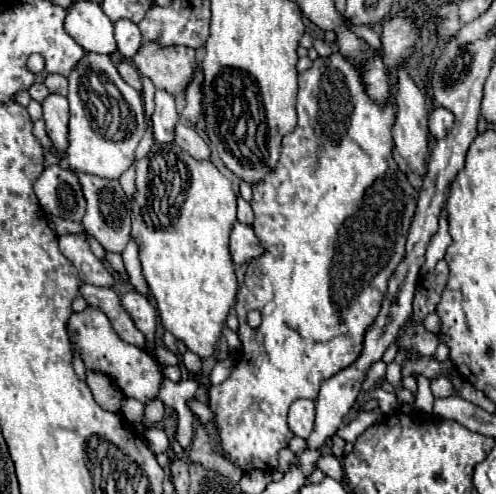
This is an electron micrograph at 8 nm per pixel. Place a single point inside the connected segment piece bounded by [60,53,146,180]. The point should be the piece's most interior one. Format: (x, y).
(89, 152)

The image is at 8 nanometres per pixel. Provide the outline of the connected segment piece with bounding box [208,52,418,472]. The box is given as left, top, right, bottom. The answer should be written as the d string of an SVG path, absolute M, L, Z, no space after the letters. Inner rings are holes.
M334 52L328 58L318 58L314 60L312 68L302 72L298 76L298 126L292 134L284 136L282 140L282 150L280 150L280 160L274 172L270 172L270 176L266 176L262 180L262 184L252 186L254 190L254 198L250 202L252 210L254 210L254 232L258 236L258 242L264 248L264 254L260 254L258 258L254 258L248 264L246 270L246 282L244 286L238 290L238 302L236 302L236 312L238 312L238 320L240 320L240 328L238 328L238 338L242 344L242 354L250 354L250 358L242 356L234 370L230 372L230 378L226 378L222 384L212 386L208 392L208 402L210 402L210 410L214 412L214 426L218 430L218 438L220 438L220 446L218 452L228 458L232 464L236 464L242 472L250 472L250 470L264 470L264 472L274 472L278 468L278 452L282 448L288 446L288 442L294 438L292 430L288 428L288 408L294 400L298 398L312 398L316 400L320 384L328 378L332 378L334 374L338 374L340 370L344 370L346 366L350 366L360 350L362 350L362 340L364 340L364 332L366 328L372 324L372 320L376 318L378 310L380 310L380 300L382 294L386 290L386 282L392 276L392 272L396 270L398 262L404 258L404 244L406 244L406 236L408 236L408 228L416 210L416 200L418 200L418 190L410 186L410 182L406 180L406 176L398 170L394 158L392 158L392 124L394 124L394 114L396 108L394 106L386 106L380 108L376 104L372 104L372 100L368 100L364 84L360 82L360 74L356 68L352 68L352 64L348 64L344 60L344 56L340 56L340 52ZM250 310L260 310L262 314L262 324L258 328L252 328L246 320L246 314Z

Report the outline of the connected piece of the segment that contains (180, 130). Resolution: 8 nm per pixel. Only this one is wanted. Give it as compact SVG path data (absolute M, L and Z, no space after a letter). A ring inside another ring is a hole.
M178 122L174 128L174 142L188 152L194 158L208 158L210 156L210 148L208 144L200 138L200 134L196 132L196 128L190 122ZM208 148L208 150L206 150Z

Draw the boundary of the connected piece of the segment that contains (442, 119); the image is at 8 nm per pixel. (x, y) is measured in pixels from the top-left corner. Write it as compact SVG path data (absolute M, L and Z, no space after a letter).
M434 108L432 114L430 114L430 134L434 138L444 138L450 130L452 130L452 124L454 124L454 116L448 108Z

